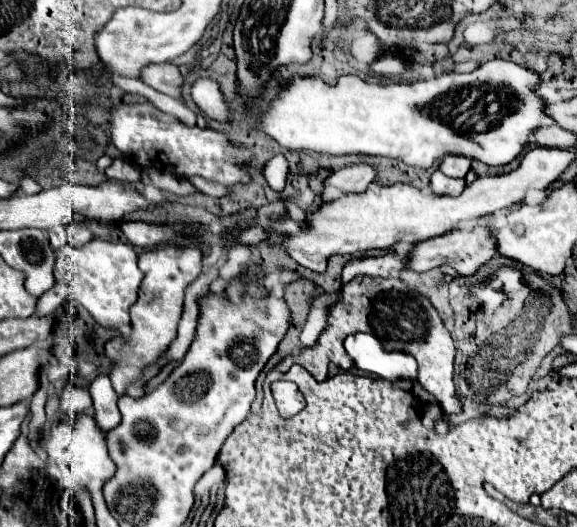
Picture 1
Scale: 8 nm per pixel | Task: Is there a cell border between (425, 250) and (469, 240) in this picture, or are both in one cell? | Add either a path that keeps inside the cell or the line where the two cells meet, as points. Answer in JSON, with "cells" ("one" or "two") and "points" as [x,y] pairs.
{"cells":"one","points":[[447,248]]}

